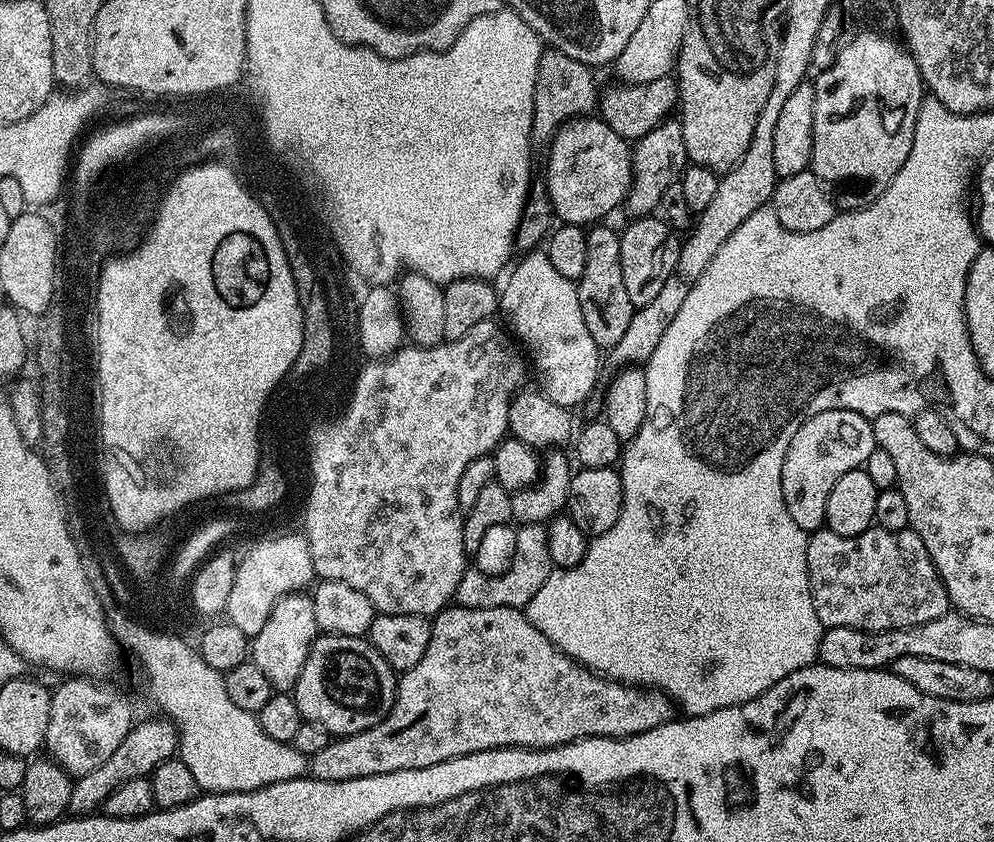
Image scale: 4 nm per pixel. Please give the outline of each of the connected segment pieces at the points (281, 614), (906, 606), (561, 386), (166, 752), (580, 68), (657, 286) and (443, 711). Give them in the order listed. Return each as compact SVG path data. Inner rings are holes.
M291 592L289 596L284 596L276 603L274 610L270 610L270 618L266 618L266 626L262 626L262 630L258 630L258 634L251 637L250 660L262 670L275 691L291 693L298 682L298 674L302 674L302 666L306 666L306 658L317 635L314 602L311 595L304 592Z
M873 526L857 536L839 536L827 530L811 533L806 550L806 566L814 610L825 629L846 626L867 632L885 632L895 628L909 628L937 620L950 608L938 570L930 554L926 554L922 538L918 538L911 527L891 532Z
M533 250L529 251L527 254L521 255L521 260L515 261L514 267L507 273L508 281L505 282L504 288L499 289L498 292L498 312L502 317L505 316L508 319L507 327L510 329L511 335L515 337L517 341L526 349L528 347L527 355L531 357L533 356L533 360L530 360L530 364L536 367L536 372L540 375L540 384L539 387L542 389L545 396L550 398L550 402L558 402L558 406L562 406L563 408L567 408L569 410L576 410L576 407L579 406L580 403L583 402L584 399L587 398L588 395L591 394L592 391L596 388L596 379L600 376L600 356L602 356L602 349L597 346L594 342L594 338L590 338L590 329L586 327L586 322L582 318L582 305L578 302L578 290L576 289L576 284L570 278L562 278L562 274L558 274L557 268L550 263L550 258L548 257L547 251L544 250Z
M171 719L144 720L133 723L132 729L122 738L122 743L116 747L114 754L98 766L98 770L90 770L90 774L75 777L70 790L70 806L68 812L72 816L87 816L103 809L106 798L122 782L130 782L130 778L139 776L151 777L152 771L157 768L163 760L173 759L178 752L178 729Z
M555 50L541 51L536 75L534 114L531 138L535 145L544 146L556 137L556 132L569 120L595 113L598 108L598 87L591 67Z
M656 214L642 216L628 223L632 224L626 225L620 232L622 282L626 282L626 294L630 294L633 309L638 309L646 306L646 302L654 302L666 278L670 278L670 270L674 270L674 262L678 262L682 240L677 229Z
M449 606L443 612L437 612L432 620L432 637L430 646L426 646L426 654L409 672L399 677L396 685L396 701L386 714L386 718L378 726L370 730L362 730L353 736L334 738L318 754L311 757L310 776L313 780L325 780L326 782L346 782L354 778L370 778L378 774L390 774L398 770L414 770L434 766L438 762L446 762L450 758L458 758L466 754L474 754L491 748L557 748L563 744L569 744L575 740L585 740L588 736L637 736L646 730L654 730L659 724L673 719L674 704L662 692L639 686L619 684L616 680L610 680L606 676L598 676L585 668L576 660L571 660L560 649L553 646L550 638L538 630L528 621L527 615L518 608L462 608Z

